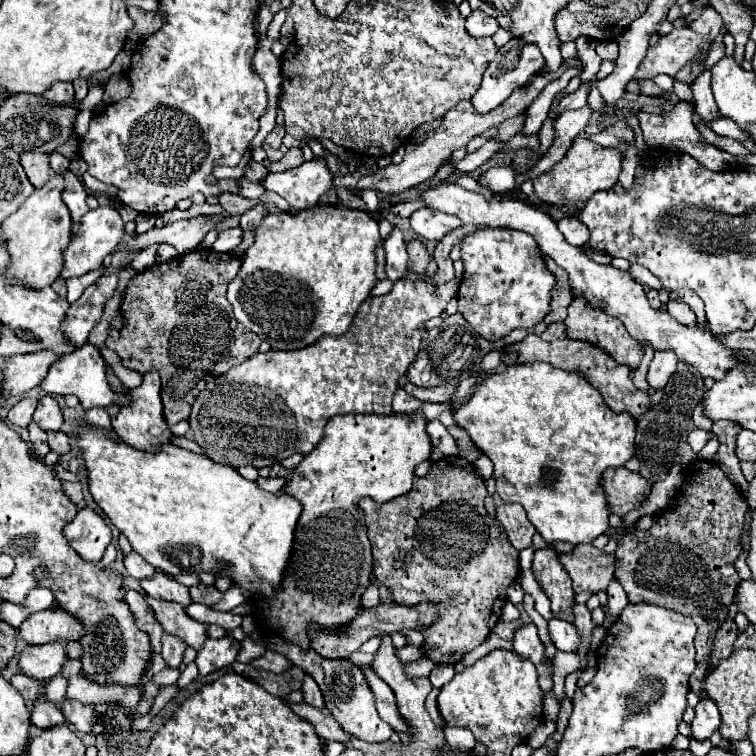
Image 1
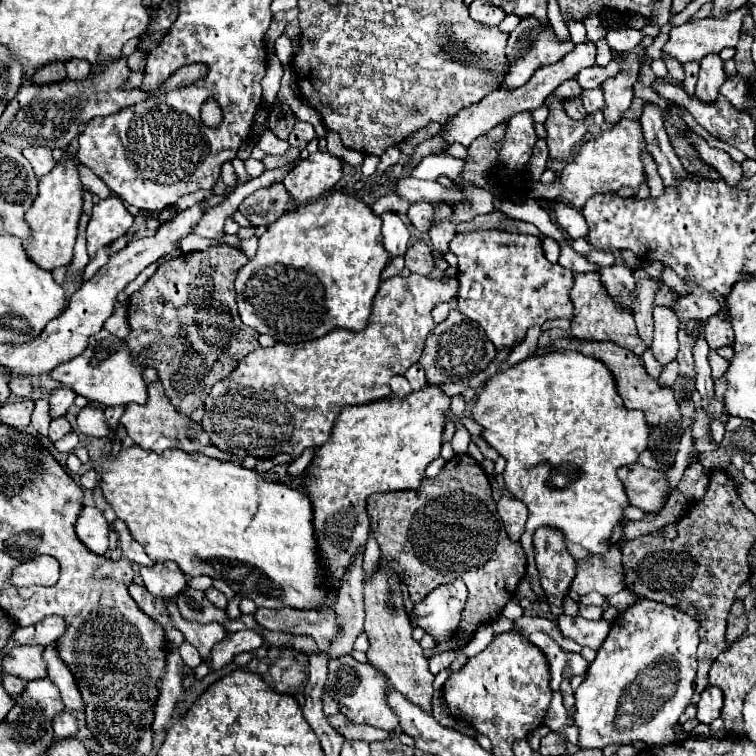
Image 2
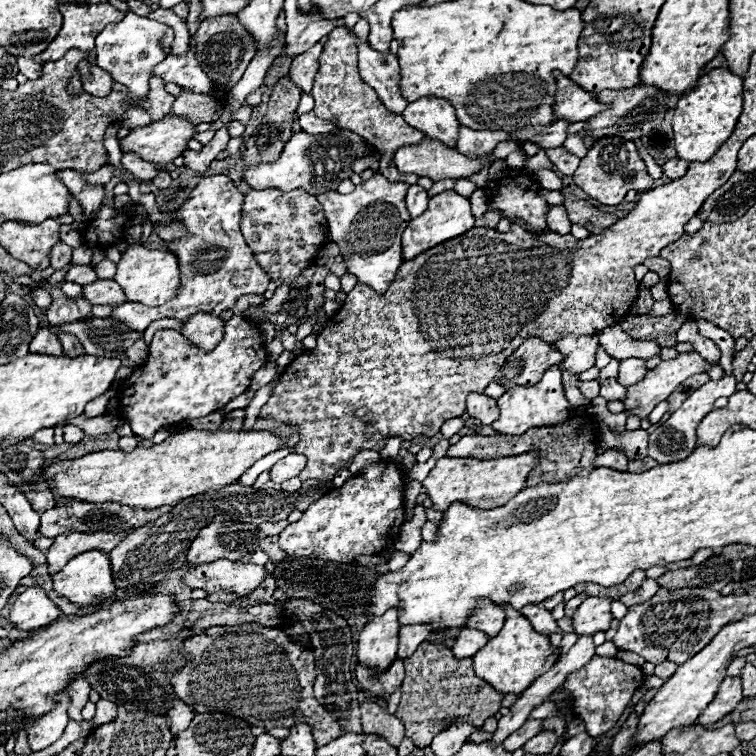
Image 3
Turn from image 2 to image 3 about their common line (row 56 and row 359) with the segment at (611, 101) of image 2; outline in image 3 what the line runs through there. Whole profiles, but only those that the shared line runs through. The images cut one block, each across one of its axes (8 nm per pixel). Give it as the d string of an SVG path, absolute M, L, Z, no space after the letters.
M628 358L620 362L618 368L618 382L622 386L632 386L636 382L640 382L640 378L644 378L646 368L644 368L644 360L642 358Z

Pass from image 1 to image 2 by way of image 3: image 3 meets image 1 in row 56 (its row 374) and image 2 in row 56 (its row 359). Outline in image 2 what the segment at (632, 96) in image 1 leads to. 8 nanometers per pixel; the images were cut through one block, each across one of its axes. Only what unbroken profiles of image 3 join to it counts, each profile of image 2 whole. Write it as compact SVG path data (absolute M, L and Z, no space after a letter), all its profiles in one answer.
M740 6L740 10L732 10L726 14L726 18L700 18L700 20L692 20L686 22L682 26L676 26L670 30L670 40L668 44L664 44L664 52L678 58L682 64L690 62L690 60L700 60L702 56L710 54L710 52L720 52L722 48L734 48L740 36L740 28L742 28L742 18L750 12L750 6Z

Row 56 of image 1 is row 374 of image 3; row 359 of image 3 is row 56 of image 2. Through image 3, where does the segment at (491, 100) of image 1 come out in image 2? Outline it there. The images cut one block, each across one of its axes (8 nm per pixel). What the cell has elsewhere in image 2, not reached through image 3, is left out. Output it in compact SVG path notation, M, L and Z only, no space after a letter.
M526 18L522 20L514 32L510 32L510 40L508 40L508 46L506 46L506 56L510 60L510 68L508 68L508 74L502 82L502 86L506 88L518 88L522 84L526 84L530 80L530 76L544 64L552 64L552 62L558 62L560 58L564 58L564 54L568 54L570 50L574 48L574 42L572 40L558 40L556 34L554 34L554 28L550 26L540 26L540 22L532 20L532 18Z

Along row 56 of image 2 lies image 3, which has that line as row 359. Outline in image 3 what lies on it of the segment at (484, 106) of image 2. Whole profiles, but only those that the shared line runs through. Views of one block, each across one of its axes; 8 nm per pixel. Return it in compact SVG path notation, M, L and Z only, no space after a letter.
M564 336L556 340L552 346L564 354L564 362L560 362L560 370L568 370L572 374L580 374L594 366L594 354L598 344L598 336Z

